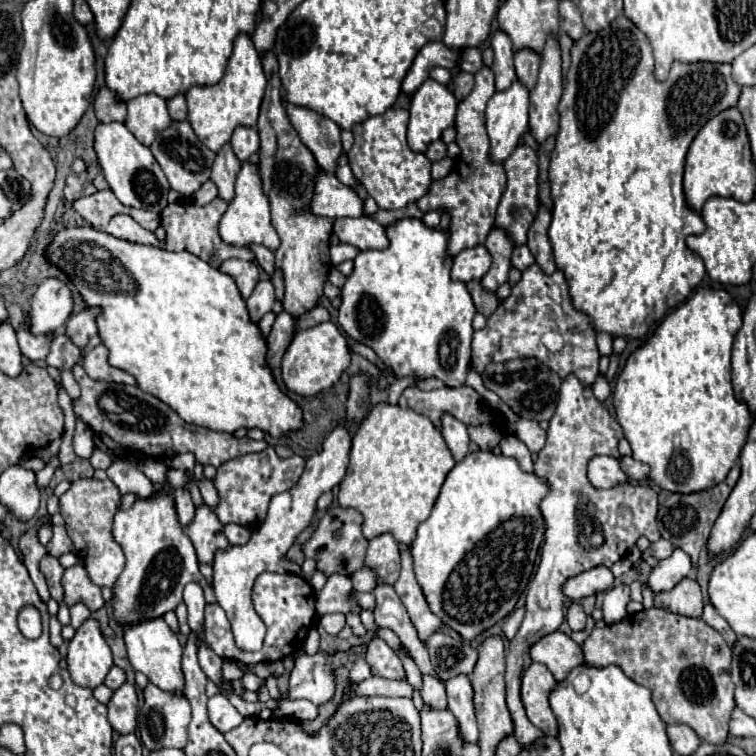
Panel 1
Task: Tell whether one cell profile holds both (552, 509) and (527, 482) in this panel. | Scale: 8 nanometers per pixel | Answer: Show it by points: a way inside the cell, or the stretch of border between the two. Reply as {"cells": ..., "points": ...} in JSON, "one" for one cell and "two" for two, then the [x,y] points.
{"cells":"two","points":[[534,470],[537,475],[547,479],[550,487],[549,494],[540,504],[544,520],[547,524],[547,530],[544,534],[539,557]]}

